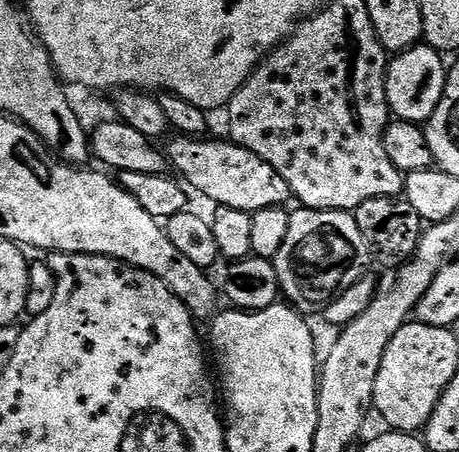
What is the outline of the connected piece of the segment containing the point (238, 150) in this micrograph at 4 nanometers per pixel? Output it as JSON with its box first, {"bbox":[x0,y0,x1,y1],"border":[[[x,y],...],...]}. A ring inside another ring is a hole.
{"bbox":[165,137,292,213],"border":[[[175,137],[175,140],[168,147],[165,147],[168,164],[174,170],[176,167],[180,171],[178,174],[185,180],[188,188],[194,189],[196,187],[205,198],[212,199],[219,207],[241,209],[252,213],[270,207],[284,206],[288,202],[286,199],[292,198],[289,185],[285,185],[285,177],[281,177],[281,173],[277,173],[277,169],[273,169],[273,165],[261,161],[261,157],[257,157],[257,153],[249,153],[249,149],[239,147],[230,141],[206,143],[207,141],[203,137]]]}

